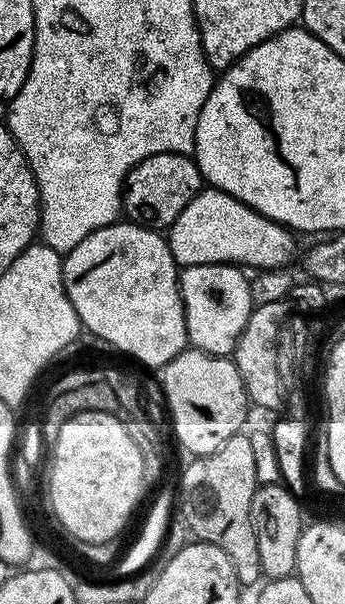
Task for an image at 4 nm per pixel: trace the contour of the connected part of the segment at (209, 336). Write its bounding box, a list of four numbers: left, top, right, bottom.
[179,263,256,357]

